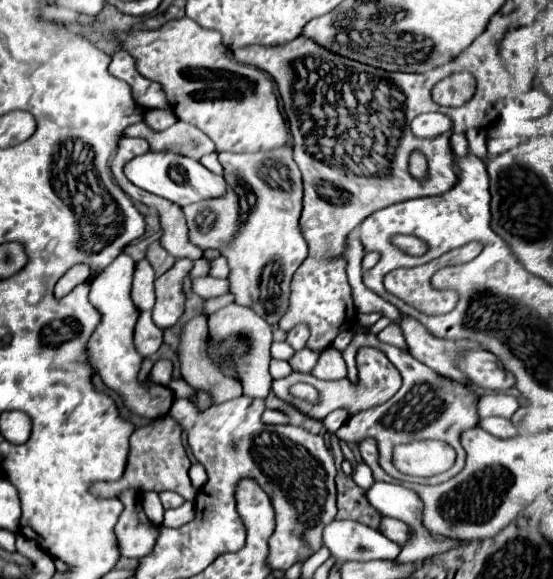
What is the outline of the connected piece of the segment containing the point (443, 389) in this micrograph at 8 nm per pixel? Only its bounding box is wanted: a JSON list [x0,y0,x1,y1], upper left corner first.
[336,326,478,484]

